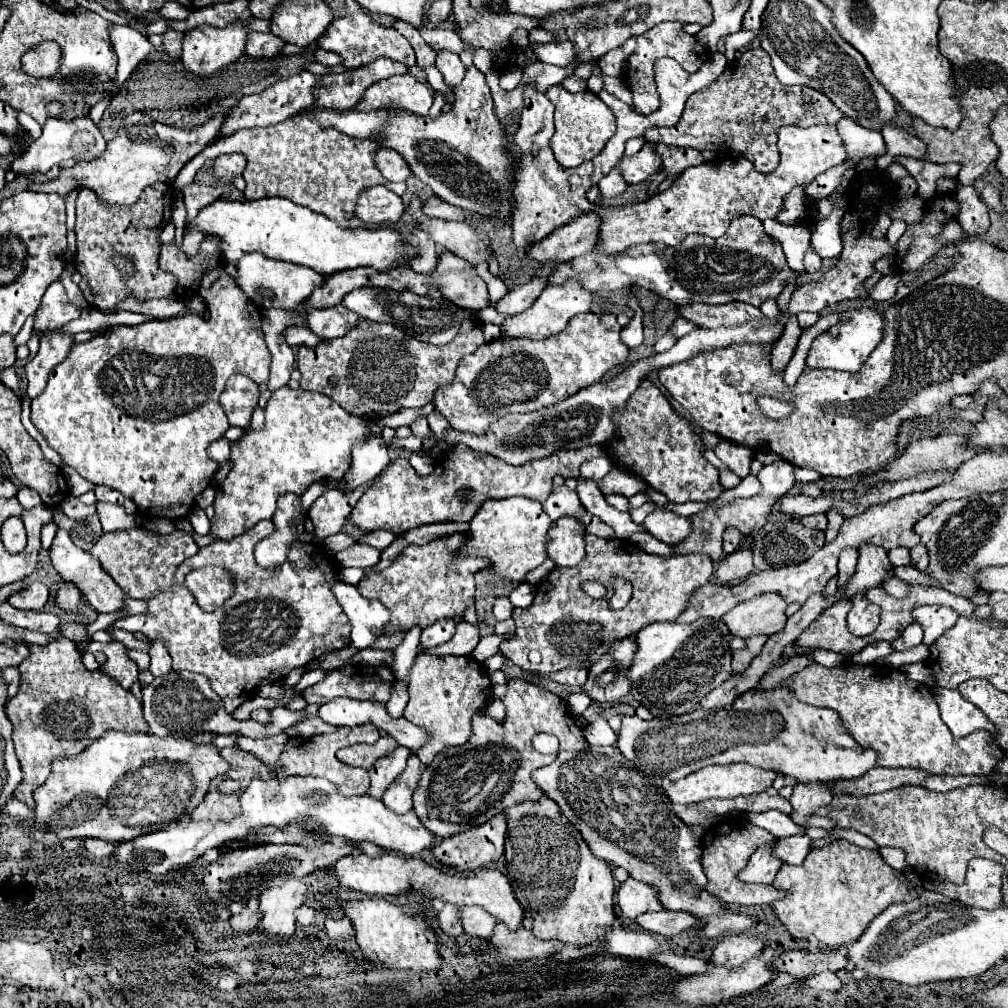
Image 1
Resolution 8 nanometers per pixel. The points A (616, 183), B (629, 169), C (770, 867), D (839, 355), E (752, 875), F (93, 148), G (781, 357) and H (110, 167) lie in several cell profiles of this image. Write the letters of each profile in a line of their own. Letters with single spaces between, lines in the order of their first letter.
A
B
C E
D
F
G
H

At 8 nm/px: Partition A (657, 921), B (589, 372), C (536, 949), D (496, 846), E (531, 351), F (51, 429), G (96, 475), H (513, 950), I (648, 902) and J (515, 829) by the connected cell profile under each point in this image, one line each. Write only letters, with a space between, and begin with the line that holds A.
A
B E
C H
D
F G
I
J

